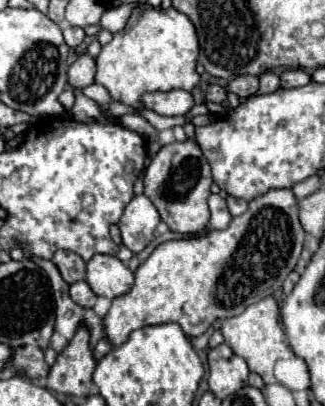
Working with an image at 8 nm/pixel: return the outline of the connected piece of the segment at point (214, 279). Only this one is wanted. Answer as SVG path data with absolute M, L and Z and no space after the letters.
M291 187L269 189L265 195L249 201L245 215L233 217L227 229L213 229L199 237L165 241L155 247L145 263L135 271L135 283L129 293L115 297L109 313L103 319L105 335L113 347L119 347L129 339L135 329L161 323L179 323L187 337L203 335L217 319L235 317L249 305L275 295L281 289L283 279L293 271L305 241L305 229L299 221L299 201Z

